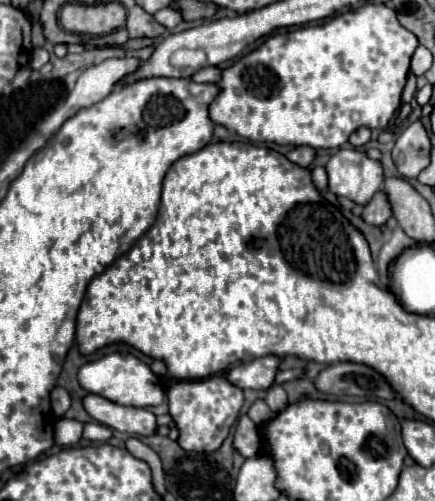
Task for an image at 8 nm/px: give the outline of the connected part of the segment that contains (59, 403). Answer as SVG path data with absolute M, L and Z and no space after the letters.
M57 386L53 392L51 392L51 410L55 416L63 416L71 406L71 398L67 394L65 388Z

